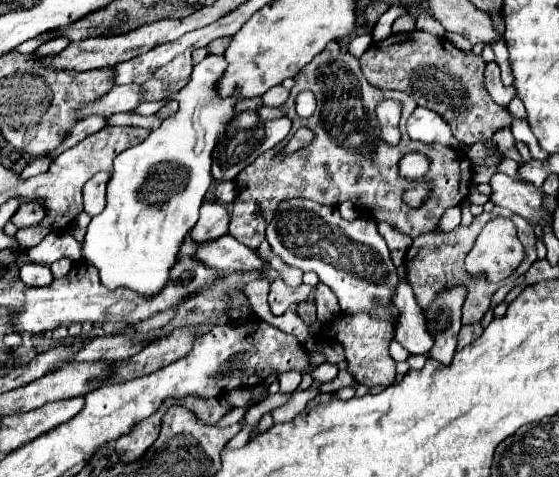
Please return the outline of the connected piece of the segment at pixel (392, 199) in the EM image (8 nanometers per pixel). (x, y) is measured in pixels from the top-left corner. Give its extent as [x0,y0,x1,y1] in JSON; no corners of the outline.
[230,42,472,250]

